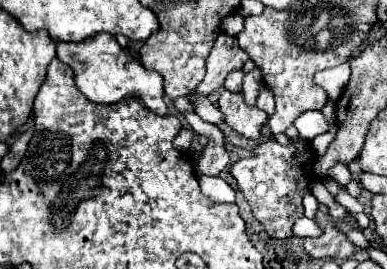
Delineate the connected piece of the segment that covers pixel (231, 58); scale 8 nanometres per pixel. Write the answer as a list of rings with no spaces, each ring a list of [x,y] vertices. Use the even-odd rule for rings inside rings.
[[[219,34],[215,40],[209,58],[207,58],[207,74],[203,82],[197,86],[195,94],[211,94],[213,90],[221,88],[227,74],[233,70],[241,70],[243,64],[247,62],[247,52],[243,52],[237,44],[237,38]]]

